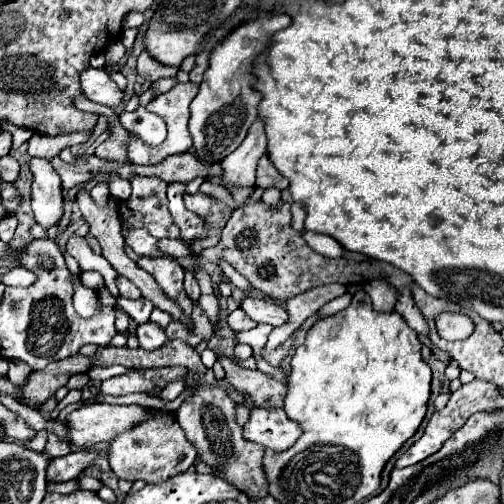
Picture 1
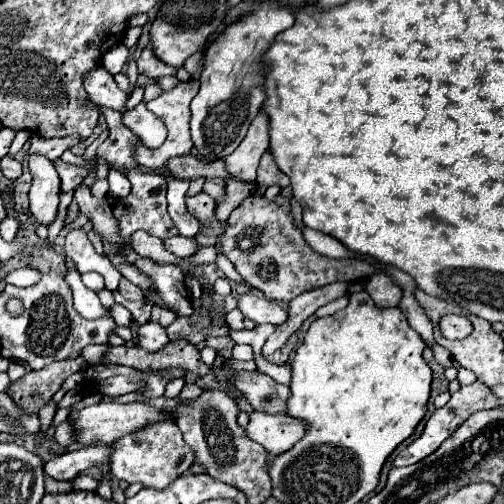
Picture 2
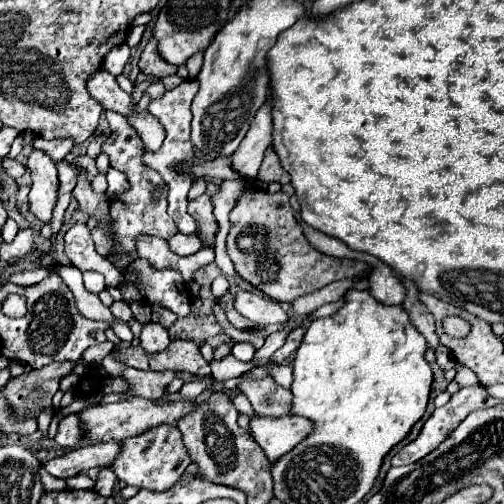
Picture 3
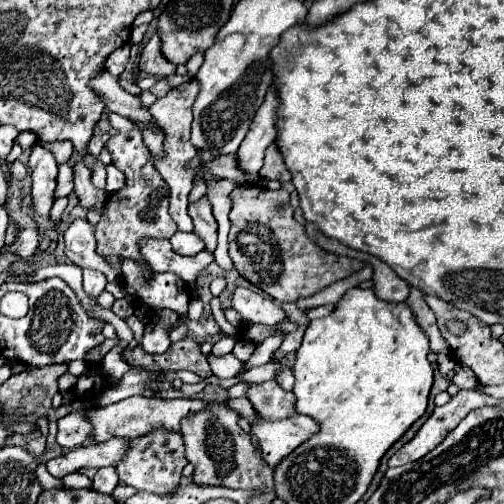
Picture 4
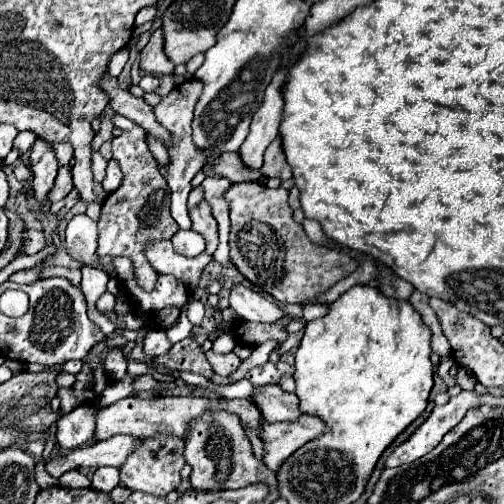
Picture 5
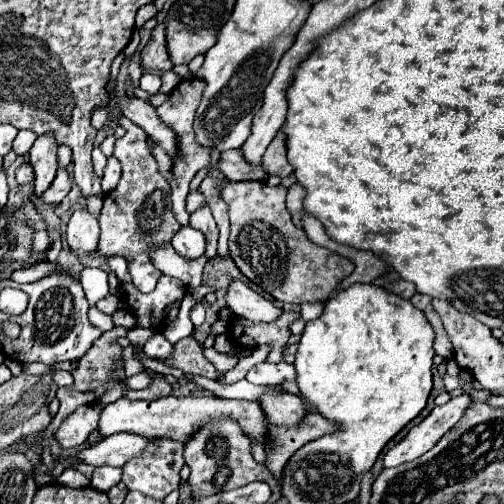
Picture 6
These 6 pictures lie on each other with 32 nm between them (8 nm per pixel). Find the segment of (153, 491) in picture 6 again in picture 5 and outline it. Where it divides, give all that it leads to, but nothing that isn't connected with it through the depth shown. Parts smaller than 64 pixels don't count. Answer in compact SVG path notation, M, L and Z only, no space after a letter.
M156 434L152 438L146 438L142 448L136 450L128 460L120 466L120 480L130 490L148 492L156 498L164 498L168 492L176 490L180 486L180 470L186 464L184 462L184 440L168 434Z

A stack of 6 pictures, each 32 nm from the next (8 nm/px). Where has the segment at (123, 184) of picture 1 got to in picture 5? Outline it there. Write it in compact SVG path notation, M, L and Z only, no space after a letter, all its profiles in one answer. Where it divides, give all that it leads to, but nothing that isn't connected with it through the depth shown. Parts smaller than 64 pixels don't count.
M112 158L112 160L108 162L108 168L106 168L106 178L104 178L102 186L104 186L104 190L106 190L106 192L114 192L114 190L120 186L120 180L122 180L120 166L118 166L118 162Z

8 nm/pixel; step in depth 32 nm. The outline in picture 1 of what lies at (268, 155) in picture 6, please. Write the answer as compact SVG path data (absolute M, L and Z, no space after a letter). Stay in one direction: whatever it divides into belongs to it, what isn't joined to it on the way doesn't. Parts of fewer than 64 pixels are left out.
M262 156L258 162L258 176L256 176L256 186L260 188L270 188L276 186L280 190L284 190L288 186L288 180L284 176L280 176L280 172L276 172L276 168L272 166L270 156Z

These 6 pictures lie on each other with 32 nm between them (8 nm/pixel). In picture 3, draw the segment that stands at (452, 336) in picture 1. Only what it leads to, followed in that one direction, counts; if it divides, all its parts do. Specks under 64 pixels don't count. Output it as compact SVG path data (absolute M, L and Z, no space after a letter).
M450 316L450 318L446 318L444 320L444 330L446 330L446 334L450 334L450 336L466 336L468 334L468 322L466 320L462 320L462 318L456 318L456 316Z

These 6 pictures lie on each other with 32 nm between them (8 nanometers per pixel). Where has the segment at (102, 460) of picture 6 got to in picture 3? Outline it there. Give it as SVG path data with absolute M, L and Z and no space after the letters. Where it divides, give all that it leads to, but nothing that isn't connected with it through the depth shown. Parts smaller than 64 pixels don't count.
M120 440L78 446L76 450L66 452L64 456L48 460L44 464L44 468L56 478L68 478L68 476L74 476L88 468L112 466L112 460L116 460L116 452L120 452Z

